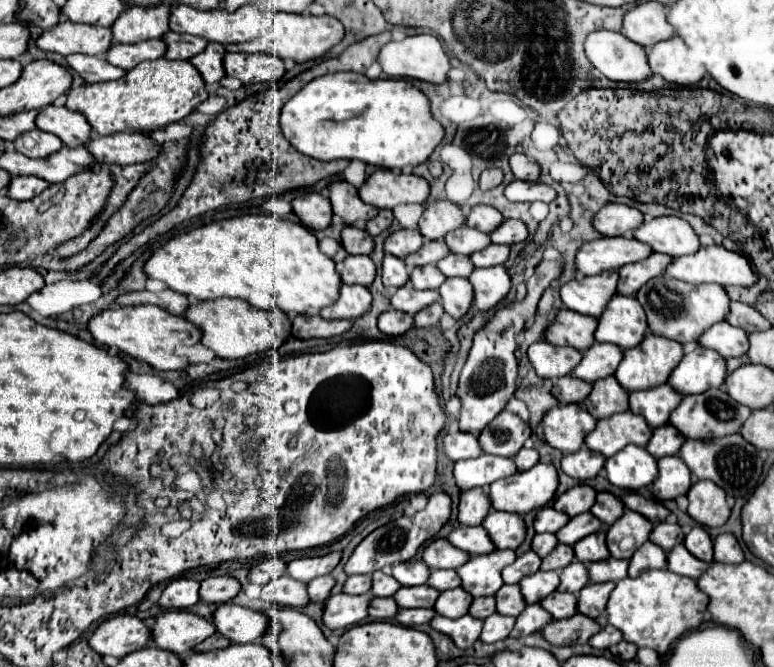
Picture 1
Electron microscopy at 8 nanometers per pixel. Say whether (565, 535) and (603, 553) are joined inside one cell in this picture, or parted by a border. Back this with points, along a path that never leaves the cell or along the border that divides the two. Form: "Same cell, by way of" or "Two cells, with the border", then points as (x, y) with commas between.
Two cells, with the border (573, 546), (575, 545), (575, 543), (581, 541), (581, 539), (587, 537), (587, 535), (592, 535), (593, 533), (602, 530), (606, 532)

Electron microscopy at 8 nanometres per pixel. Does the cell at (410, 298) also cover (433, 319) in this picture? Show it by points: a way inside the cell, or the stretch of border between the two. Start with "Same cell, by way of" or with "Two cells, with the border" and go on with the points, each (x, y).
Two cells, with the border (414, 316), (417, 313), (419, 313), (419, 311), (425, 310), (425, 307), (430, 307), (432, 306), (432, 304), (435, 303), (440, 303)

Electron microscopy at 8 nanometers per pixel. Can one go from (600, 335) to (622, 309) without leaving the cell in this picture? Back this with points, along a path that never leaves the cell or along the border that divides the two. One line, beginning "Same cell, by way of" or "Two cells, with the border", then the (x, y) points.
Same cell, by way of (612, 321)

